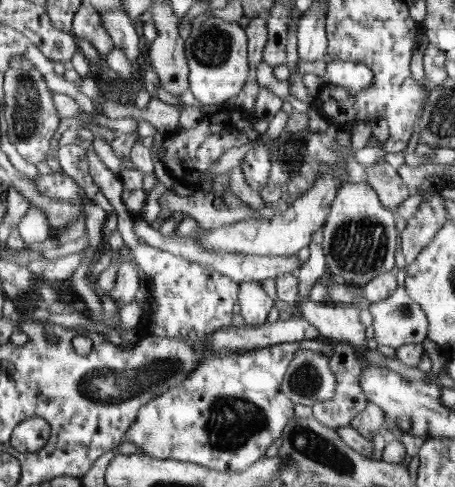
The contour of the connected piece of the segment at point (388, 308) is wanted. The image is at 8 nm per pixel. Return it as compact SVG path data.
M405 285L397 289L387 299L372 301L369 311L372 315L372 327L369 335L382 346L400 348L405 344L422 343L427 338L429 322L424 309L408 294Z

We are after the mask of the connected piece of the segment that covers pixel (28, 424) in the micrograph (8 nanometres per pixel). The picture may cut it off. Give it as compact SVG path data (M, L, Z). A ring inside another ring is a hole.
M34 417L20 421L11 434L11 446L21 453L36 453L50 438L50 425L46 420Z

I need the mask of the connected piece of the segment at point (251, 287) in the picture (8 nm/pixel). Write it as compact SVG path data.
M260 281L239 283L237 305L244 322L254 326L264 324L272 310L272 300L262 290Z

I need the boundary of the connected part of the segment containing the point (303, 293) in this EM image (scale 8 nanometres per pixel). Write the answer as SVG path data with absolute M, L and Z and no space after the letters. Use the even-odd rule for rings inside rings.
M323 229L317 230L313 234L313 240L310 242L307 250L310 252L308 261L302 266L298 274L300 301L310 299L310 289L314 283L318 282L321 276L327 271L327 264L322 248Z

